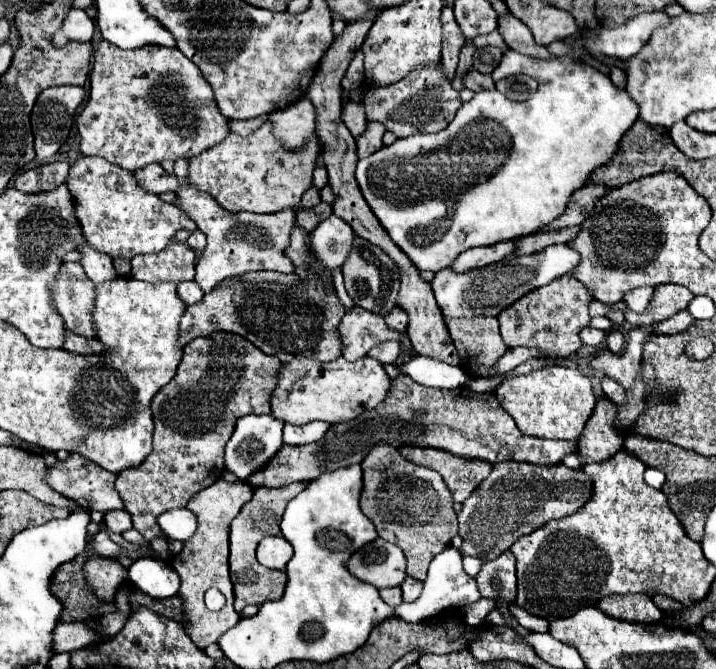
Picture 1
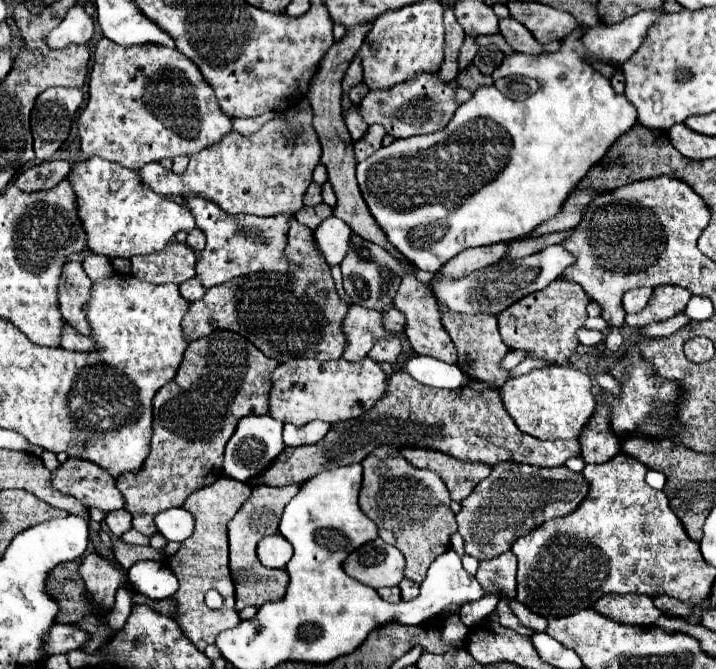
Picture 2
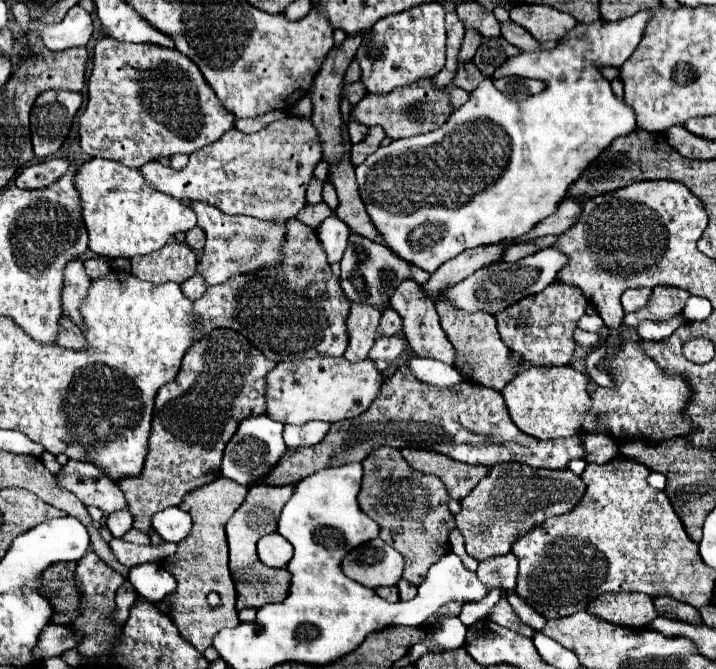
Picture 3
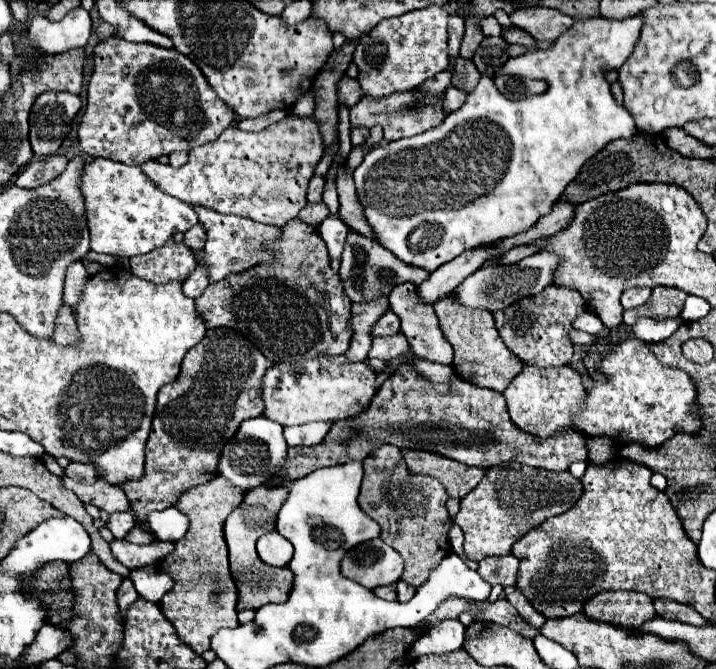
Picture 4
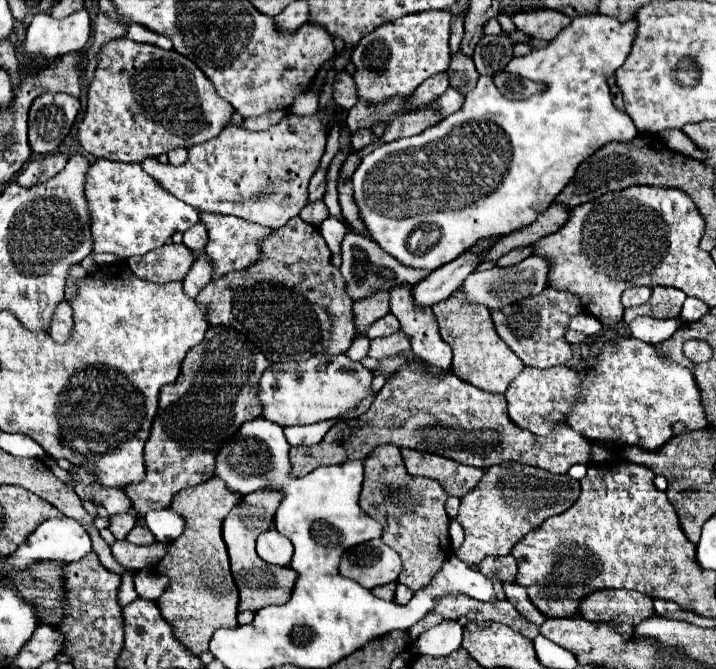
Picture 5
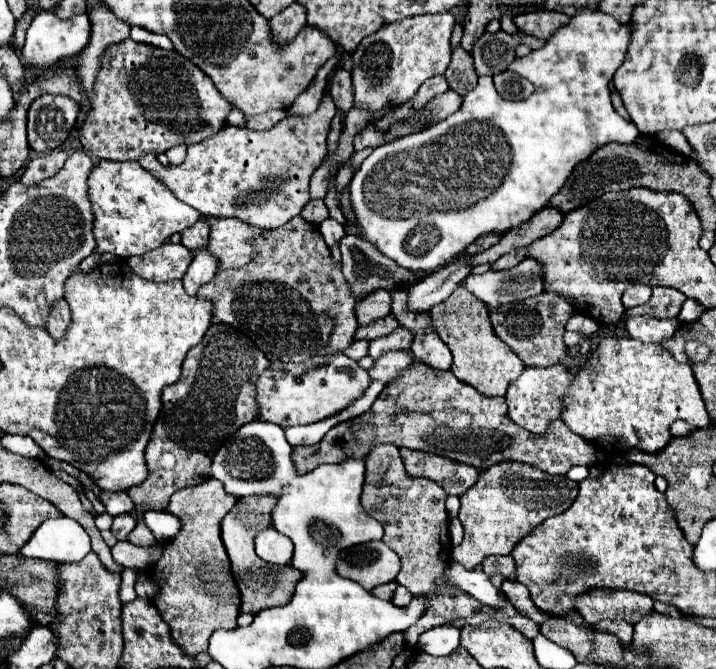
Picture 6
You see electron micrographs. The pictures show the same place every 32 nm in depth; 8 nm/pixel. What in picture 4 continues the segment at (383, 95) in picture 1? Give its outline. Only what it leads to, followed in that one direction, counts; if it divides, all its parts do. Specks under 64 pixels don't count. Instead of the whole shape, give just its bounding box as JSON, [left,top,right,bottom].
[350,92,446,142]

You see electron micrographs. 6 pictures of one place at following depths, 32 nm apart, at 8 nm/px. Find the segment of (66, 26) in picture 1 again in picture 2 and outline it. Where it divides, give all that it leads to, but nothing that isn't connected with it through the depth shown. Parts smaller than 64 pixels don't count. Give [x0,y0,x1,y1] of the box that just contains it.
[46,6,94,50]

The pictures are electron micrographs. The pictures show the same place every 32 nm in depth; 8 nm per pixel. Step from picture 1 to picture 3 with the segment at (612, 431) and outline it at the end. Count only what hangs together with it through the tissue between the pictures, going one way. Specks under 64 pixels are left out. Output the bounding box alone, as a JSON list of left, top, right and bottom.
[580,434,618,464]

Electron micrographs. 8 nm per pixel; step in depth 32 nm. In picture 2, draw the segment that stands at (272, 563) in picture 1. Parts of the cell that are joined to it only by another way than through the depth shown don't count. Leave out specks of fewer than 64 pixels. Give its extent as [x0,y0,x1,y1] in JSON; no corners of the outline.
[258,536,292,568]

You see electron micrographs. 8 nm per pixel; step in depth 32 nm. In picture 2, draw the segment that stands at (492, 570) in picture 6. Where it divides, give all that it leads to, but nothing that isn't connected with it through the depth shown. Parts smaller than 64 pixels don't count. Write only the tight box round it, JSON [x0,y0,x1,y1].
[476,552,516,598]

